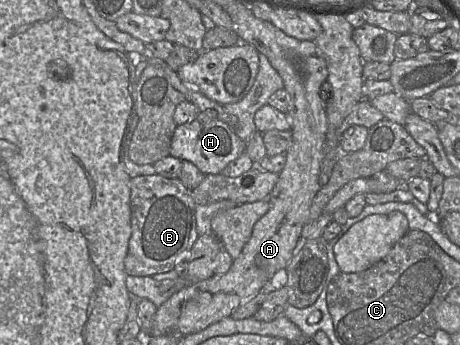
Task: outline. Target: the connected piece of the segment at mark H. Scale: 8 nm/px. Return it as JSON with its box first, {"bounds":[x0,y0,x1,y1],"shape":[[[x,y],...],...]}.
{"bounds":[170,111,246,175],"shape":[[[213,111],[199,112],[194,120],[176,127],[170,155],[194,164],[204,175],[220,174],[232,161],[245,152],[246,144],[231,127],[217,120]]]}

